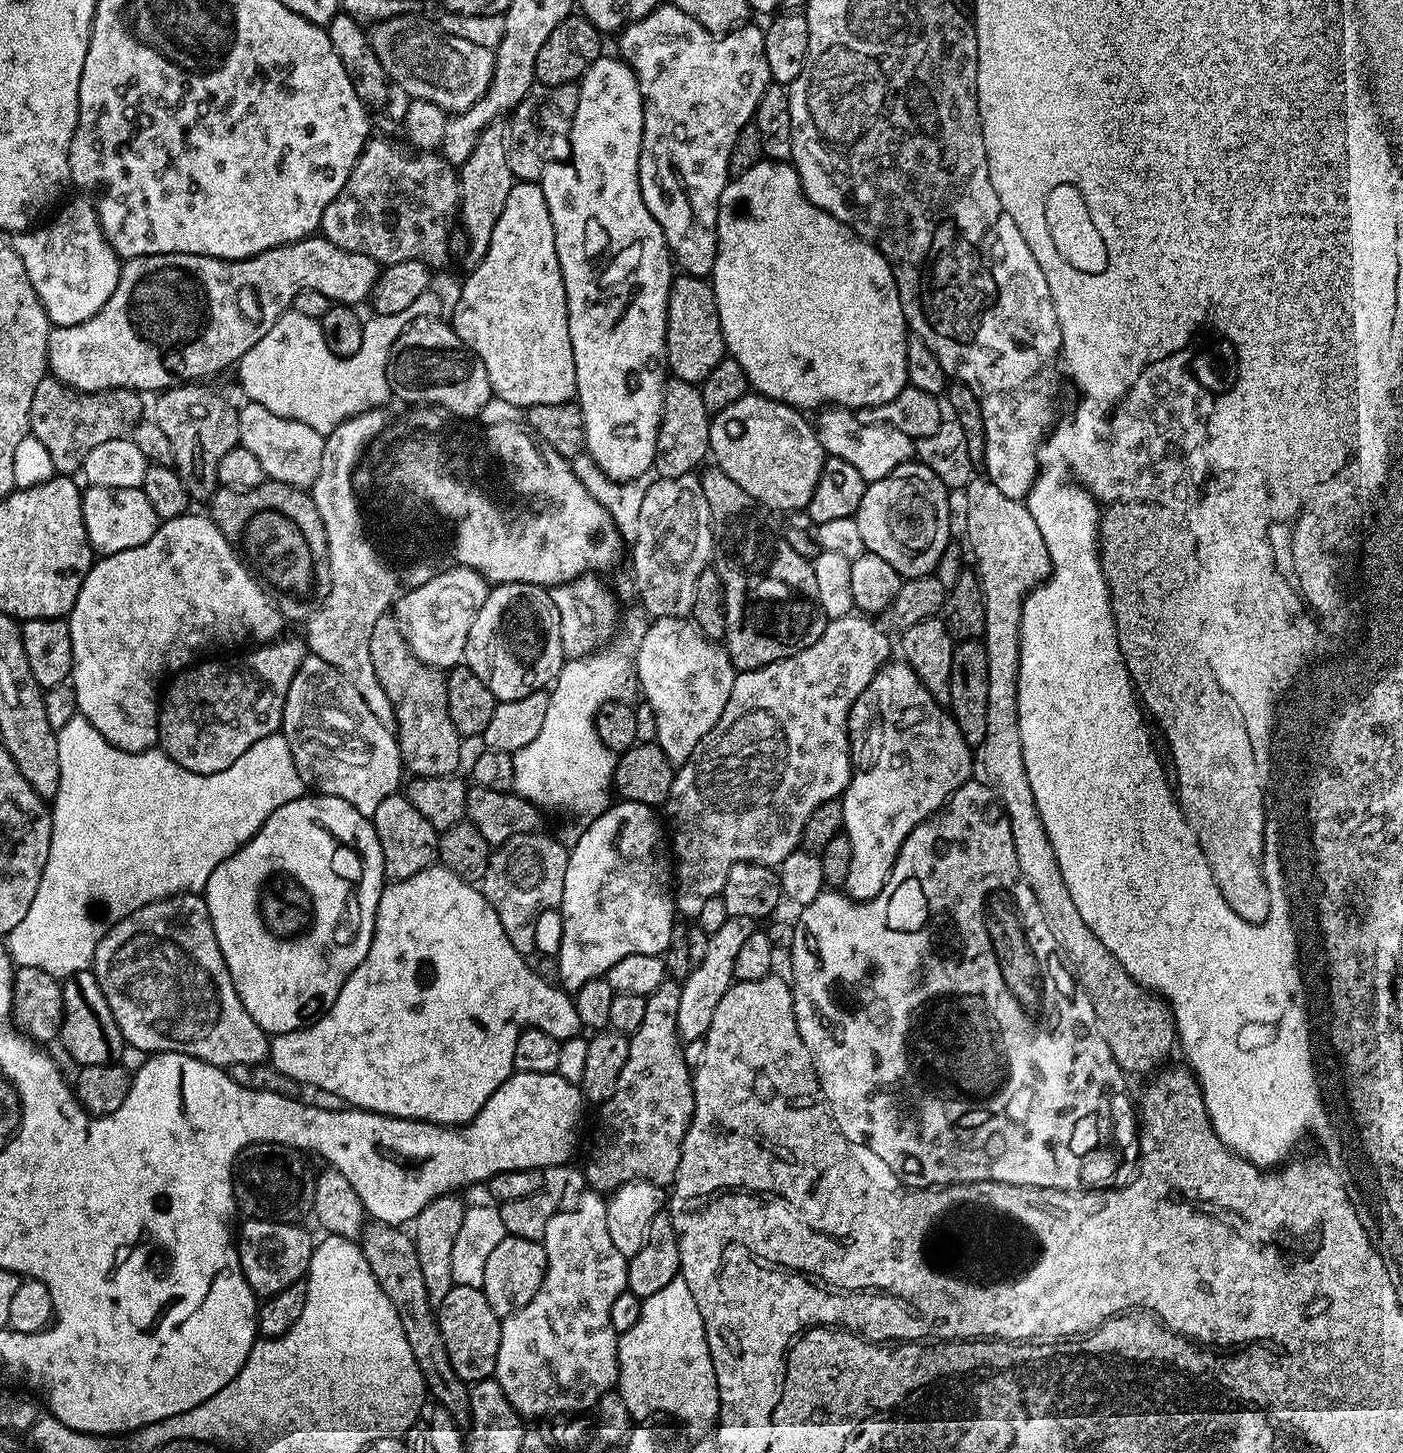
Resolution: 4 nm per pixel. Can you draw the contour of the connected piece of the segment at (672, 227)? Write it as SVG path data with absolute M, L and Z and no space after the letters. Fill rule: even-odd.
M657 6L641 20L627 25L618 36L621 52L619 52L619 55L625 64L631 64L632 70L636 74L636 81L640 84L640 93L644 99L644 133L642 134L642 146L640 147L640 189L642 190L642 198L646 202L650 214L658 222L658 226L662 226L664 237L668 243L668 250L672 253L675 263L679 267L681 264L684 267L681 269L690 276L711 277L712 267L716 261L716 219L720 209L722 190L728 185L730 179L732 147L741 130L753 123L758 102L764 91L770 87L772 76L764 53L764 34L765 29L760 27L746 33L740 30L724 37L722 40L718 40L712 37L715 35L710 34L709 29L702 27L693 16L687 16L682 10L671 6L665 6L665 8Z

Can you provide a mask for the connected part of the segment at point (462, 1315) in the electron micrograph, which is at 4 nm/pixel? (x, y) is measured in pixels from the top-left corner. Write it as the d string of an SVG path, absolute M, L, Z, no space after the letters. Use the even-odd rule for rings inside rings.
M453 1283L450 1294L446 1294L446 1298L442 1298L438 1305L436 1323L440 1326L450 1366L454 1366L454 1374L458 1374L458 1378L475 1382L487 1380L495 1373L500 1322L501 1317L496 1316L494 1310L490 1310L490 1302L486 1302L481 1289Z

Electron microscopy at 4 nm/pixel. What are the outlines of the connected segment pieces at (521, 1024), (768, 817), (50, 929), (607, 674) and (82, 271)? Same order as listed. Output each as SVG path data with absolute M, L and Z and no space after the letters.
M433 866L414 874L414 878L391 881L380 893L378 910L376 911L376 929L372 935L372 945L366 958L350 974L350 978L342 986L338 998L323 1016L311 1021L296 1032L281 1032L270 1040L270 1064L286 1078L296 1080L299 1084L313 1084L322 1090L330 1090L338 1094L345 1105L363 1108L365 1112L377 1112L387 1116L397 1116L407 1120L426 1120L430 1124L459 1126L468 1123L486 1106L488 1099L506 1082L514 1069L514 1046L518 1046L518 1038L526 1028L537 1028L550 1034L556 1040L569 1040L581 1035L582 1025L578 1018L576 1001L563 987L544 981L536 973L535 967L510 946L510 938L506 938L506 930L502 930L502 922L498 922L498 914L494 906L490 906L483 891L476 884L468 884L449 868Z
M849 614L837 620L829 620L822 638L818 638L814 646L785 660L767 664L765 668L756 668L753 672L737 671L736 681L730 690L730 698L726 702L726 710L722 710L722 718L718 718L716 725L702 737L698 746L694 746L694 754L690 754L688 761L675 769L670 794L662 805L662 816L666 821L667 835L670 837L670 852L674 857L674 884L675 887L680 887L680 896L678 892L675 902L676 911L681 917L697 918L701 913L703 902L711 896L721 895L726 886L726 874L730 874L730 870L736 864L778 866L791 852L801 847L803 827L806 826L807 819L815 808L827 800L843 797L854 767L852 748L848 739L848 715L852 712L858 694L862 694L862 690L870 686L874 674L878 674L881 666L889 663L891 656L888 655L891 654L892 648L894 652L893 641L891 644L887 634L872 620L875 619L864 614Z
M79 714L70 718L70 722L66 722L66 726L59 728L56 741L58 742L60 785L50 804L52 813L50 854L42 878L38 882L38 894L34 894L34 902L30 902L30 910L26 910L26 918L22 918L22 922L18 922L18 926L14 926L14 930L10 930L6 934L6 940L8 940L6 947L9 956L12 957L13 965L46 970L46 974L57 978L63 978L75 972L89 971L96 959L96 947L100 944L101 938L122 918L134 914L134 910L152 904L155 900L178 896L182 892L203 893L210 874L214 874L216 867L226 858L230 858L230 854L239 850L266 822L266 818L270 818L270 814L274 814L274 810L278 810L278 806L286 806L286 802L294 802L306 792L304 779L300 777L294 766L290 746L280 732L275 732L254 742L254 746L250 746L250 750L246 750L246 754L242 754L242 758L235 760L226 770L214 774L198 774L186 770L175 764L163 750L127 752L121 748L115 748L106 738L102 738L102 734L98 734L98 730L94 730L94 726L85 716Z
M639 611L632 612L628 617L623 617L622 620L622 632L624 628L624 637L621 638L617 644L609 643L603 650L597 650L590 652L586 656L578 657L576 659L565 659L563 666L560 668L560 673L555 678L554 683L551 685L549 696L549 706L546 709L546 718L543 719L542 730L535 735L534 740L530 742L528 746L522 746L520 750L514 753L512 761L514 762L514 791L518 796L525 796L531 804L535 804L537 808L541 810L547 810L547 808L557 808L560 812L573 812L576 816L588 816L595 818L608 807L610 803L610 793L613 791L612 775L616 769L617 757L606 746L602 746L602 742L598 738L596 733L596 712L606 702L611 700L623 700L625 702L632 702L637 699L638 696L638 681L636 679L636 670L634 667L634 657L636 655L636 647L642 642L644 637L644 630L646 627L646 620Z
M72 200L49 224L43 224L19 233L14 240L16 253L26 266L30 286L34 286L34 294L38 294L46 310L49 325L61 328L86 322L91 316L98 314L102 306L106 306L106 302L110 302L110 296L114 294L120 281L121 257L116 255L111 242L104 237L100 228L100 214L93 201L91 204L88 200Z

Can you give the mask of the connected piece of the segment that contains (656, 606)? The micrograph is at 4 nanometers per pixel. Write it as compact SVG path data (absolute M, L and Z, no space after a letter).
M687 472L678 478L656 478L645 487L642 510L638 510L638 522L634 529L636 541L632 544L632 576L636 579L636 592L644 603L643 611L649 617L687 617L694 598L695 582L714 556L710 502L702 490L702 482L696 472Z

